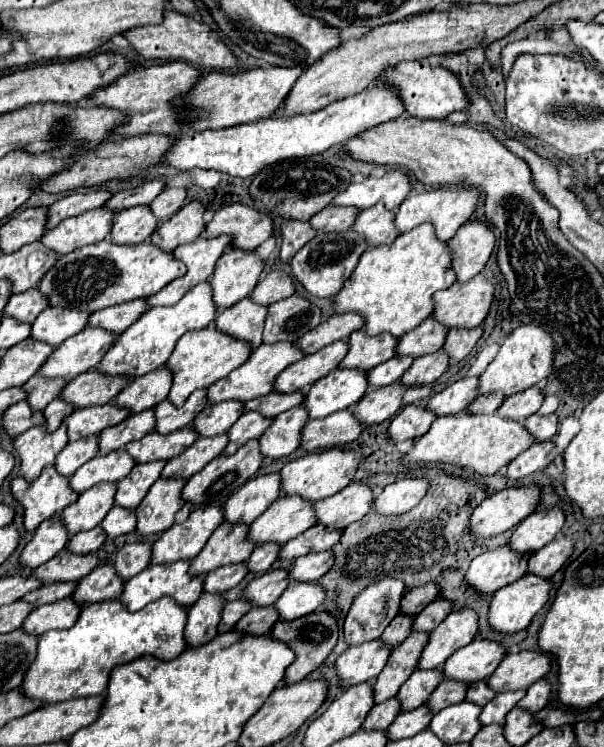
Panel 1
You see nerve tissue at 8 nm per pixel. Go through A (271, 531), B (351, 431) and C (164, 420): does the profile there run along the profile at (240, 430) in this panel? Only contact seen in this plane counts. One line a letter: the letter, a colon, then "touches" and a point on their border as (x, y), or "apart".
A: apart
B: apart
C: apart

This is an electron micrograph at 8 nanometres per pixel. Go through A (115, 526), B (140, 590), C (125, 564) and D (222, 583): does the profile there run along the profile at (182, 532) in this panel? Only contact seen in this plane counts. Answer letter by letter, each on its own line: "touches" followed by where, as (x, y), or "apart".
A: apart
B: touches (171, 561)
C: touches (151, 553)
D: apart

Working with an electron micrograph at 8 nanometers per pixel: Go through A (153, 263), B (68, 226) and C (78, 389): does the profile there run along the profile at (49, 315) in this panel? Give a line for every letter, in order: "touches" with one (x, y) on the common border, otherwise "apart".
A: touches (71, 308)
B: apart
C: apart

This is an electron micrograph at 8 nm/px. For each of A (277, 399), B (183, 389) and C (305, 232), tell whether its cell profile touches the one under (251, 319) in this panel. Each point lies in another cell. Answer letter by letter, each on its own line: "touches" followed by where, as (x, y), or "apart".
A: apart
B: touches (233, 336)
C: apart

